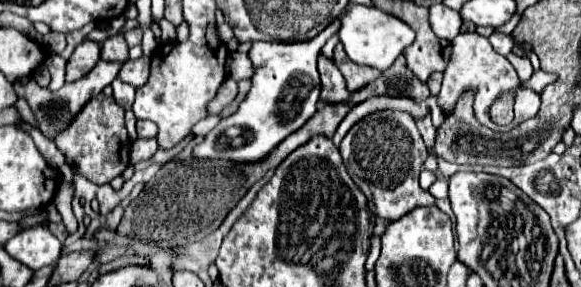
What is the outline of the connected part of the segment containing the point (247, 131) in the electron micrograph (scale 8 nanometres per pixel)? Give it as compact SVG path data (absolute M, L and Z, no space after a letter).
M340 17L330 23L322 33L302 43L266 43L256 41L250 49L254 63L252 89L240 103L238 111L218 123L202 143L194 147L196 157L226 157L228 161L260 161L282 139L298 131L316 111L320 95L320 77L316 61L324 43L340 29Z

